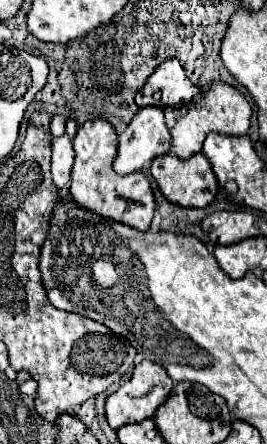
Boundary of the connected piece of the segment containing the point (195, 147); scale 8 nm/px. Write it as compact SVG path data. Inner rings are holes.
M211 82L207 90L201 92L197 104L193 108L189 108L189 112L185 116L181 116L177 120L177 124L171 130L171 146L173 152L179 158L189 158L197 152L201 152L203 148L203 140L209 132L219 132L219 134L231 134L231 136L243 136L249 130L251 124L251 104L247 102L247 98L233 86L225 84L225 82Z

